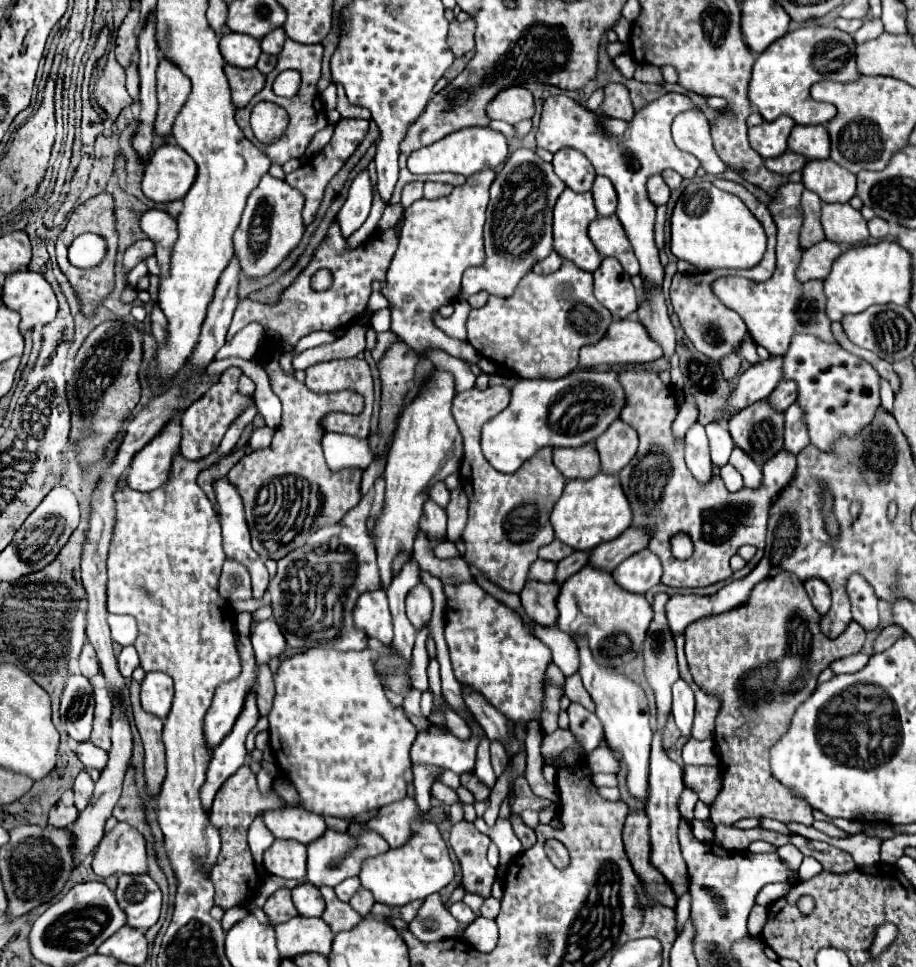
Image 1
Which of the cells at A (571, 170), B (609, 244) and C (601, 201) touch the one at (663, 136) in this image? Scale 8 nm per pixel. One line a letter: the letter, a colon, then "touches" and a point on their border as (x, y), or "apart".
A: touches (580, 153)
B: touches (628, 241)
C: touches (614, 188)

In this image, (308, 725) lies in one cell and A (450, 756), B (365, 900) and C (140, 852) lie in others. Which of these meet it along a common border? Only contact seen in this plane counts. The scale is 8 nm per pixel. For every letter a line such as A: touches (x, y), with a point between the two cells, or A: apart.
A: touches (411, 747)
B: apart
C: apart

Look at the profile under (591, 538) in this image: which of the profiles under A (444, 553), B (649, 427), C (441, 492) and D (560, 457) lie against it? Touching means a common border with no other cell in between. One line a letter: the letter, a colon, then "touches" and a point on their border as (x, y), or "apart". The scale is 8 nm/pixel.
A: apart
B: touches (626, 499)
C: apart
D: touches (584, 479)

